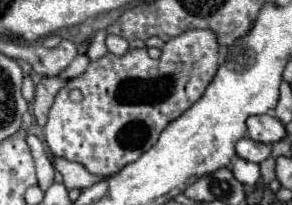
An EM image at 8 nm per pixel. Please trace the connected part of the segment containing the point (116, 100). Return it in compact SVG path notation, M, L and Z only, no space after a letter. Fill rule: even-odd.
M187 30L177 38L165 42L161 50L161 58L149 58L145 48L129 48L123 56L115 56L107 52L103 58L89 62L87 70L71 78L63 90L59 90L55 104L49 112L49 120L45 124L45 142L51 154L61 156L71 162L83 164L95 176L111 176L125 164L137 160L143 152L147 152L163 132L163 128L177 120L187 108L191 108L211 84L219 64L219 44L211 30ZM71 90L81 90L83 100L73 102L69 98Z

